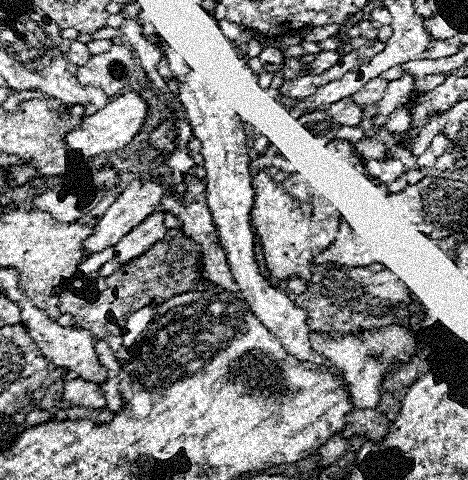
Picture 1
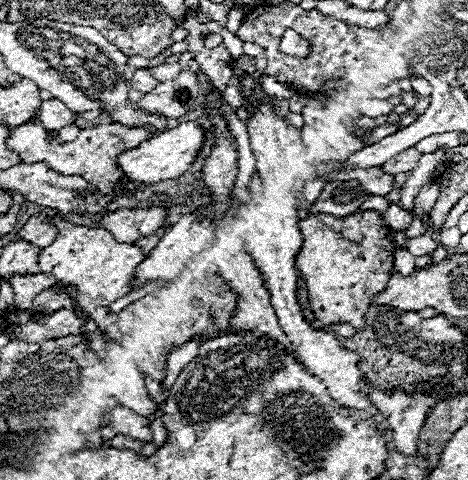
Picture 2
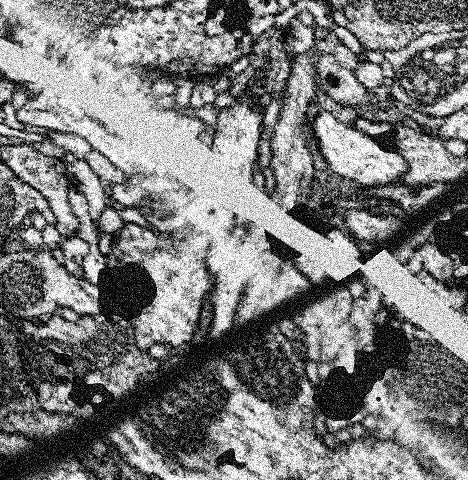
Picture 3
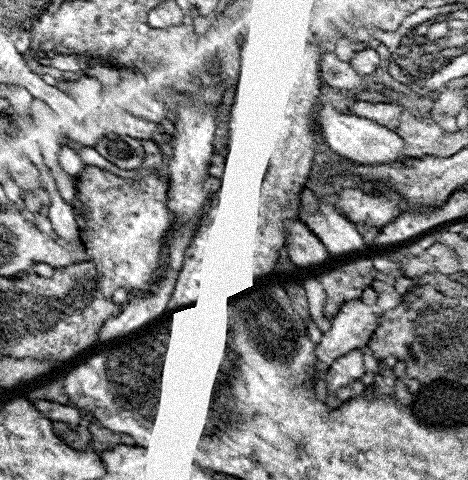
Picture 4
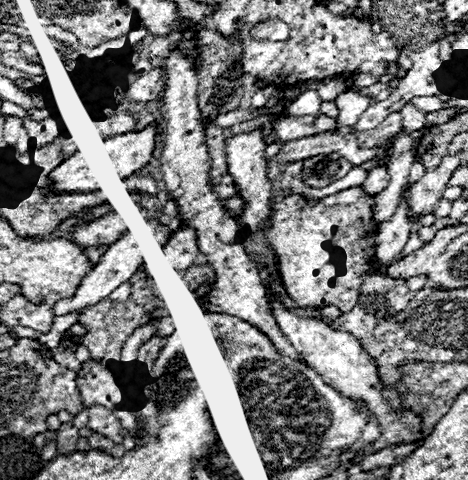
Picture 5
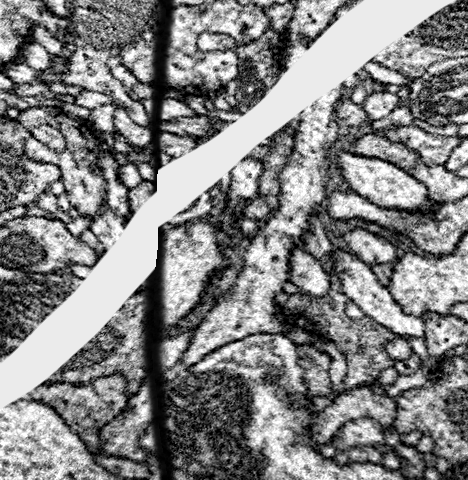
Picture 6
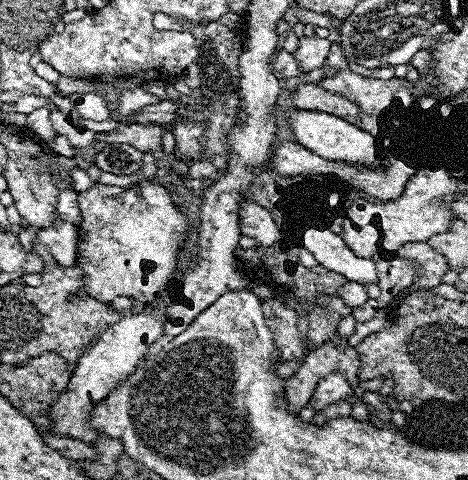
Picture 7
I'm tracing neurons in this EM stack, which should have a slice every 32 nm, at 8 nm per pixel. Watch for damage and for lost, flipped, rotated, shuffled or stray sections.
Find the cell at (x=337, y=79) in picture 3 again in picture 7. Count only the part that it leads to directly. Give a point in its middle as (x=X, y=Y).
(x=283, y=64)

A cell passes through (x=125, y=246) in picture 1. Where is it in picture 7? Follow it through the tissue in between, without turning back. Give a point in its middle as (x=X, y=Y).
(x=255, y=221)

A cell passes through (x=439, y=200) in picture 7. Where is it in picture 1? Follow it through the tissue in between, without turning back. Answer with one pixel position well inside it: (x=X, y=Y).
(x=46, y=254)

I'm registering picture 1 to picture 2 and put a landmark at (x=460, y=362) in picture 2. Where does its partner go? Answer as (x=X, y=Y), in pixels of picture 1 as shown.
(x=411, y=316)

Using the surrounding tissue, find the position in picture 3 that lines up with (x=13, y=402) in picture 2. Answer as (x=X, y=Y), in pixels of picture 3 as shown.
(x=456, y=394)

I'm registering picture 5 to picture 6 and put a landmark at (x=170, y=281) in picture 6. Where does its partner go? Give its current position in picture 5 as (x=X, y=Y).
(x=306, y=260)

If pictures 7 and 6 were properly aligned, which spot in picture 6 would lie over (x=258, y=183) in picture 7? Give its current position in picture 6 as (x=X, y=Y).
(x=308, y=228)

